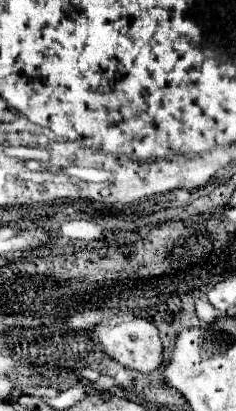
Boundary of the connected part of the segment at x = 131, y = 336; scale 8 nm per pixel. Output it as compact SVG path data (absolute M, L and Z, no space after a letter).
M119 315L97 323L93 327L93 335L99 339L103 353L107 353L113 361L117 361L123 367L149 373L161 365L161 339L151 321L145 321L133 315Z

